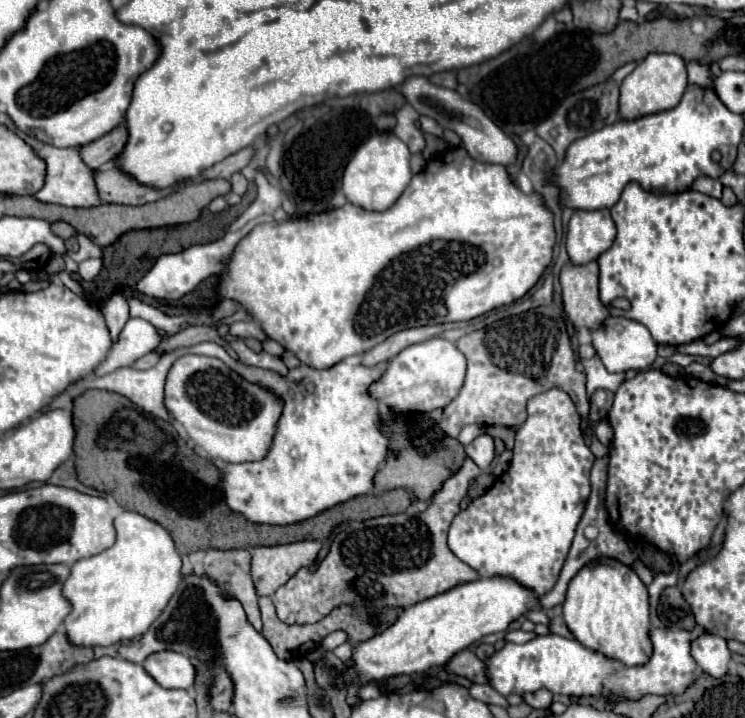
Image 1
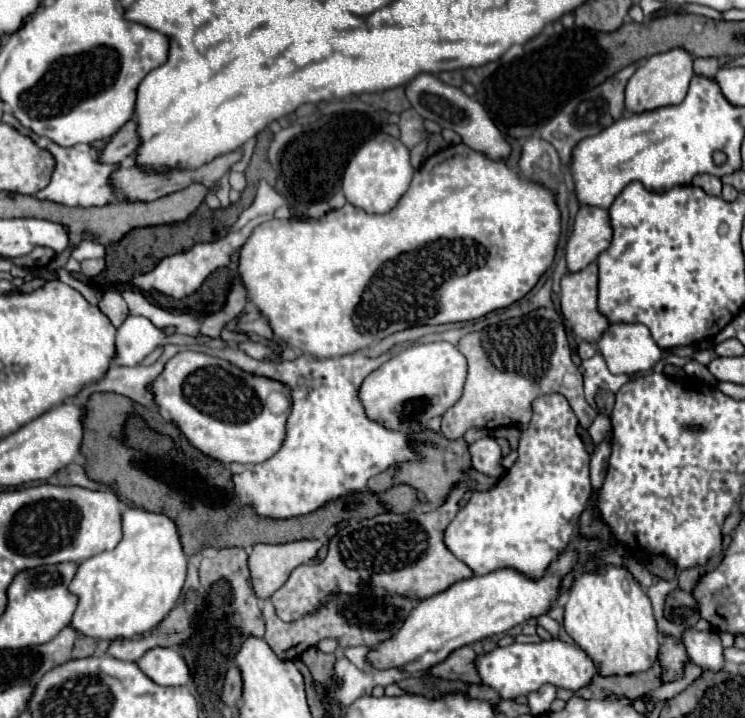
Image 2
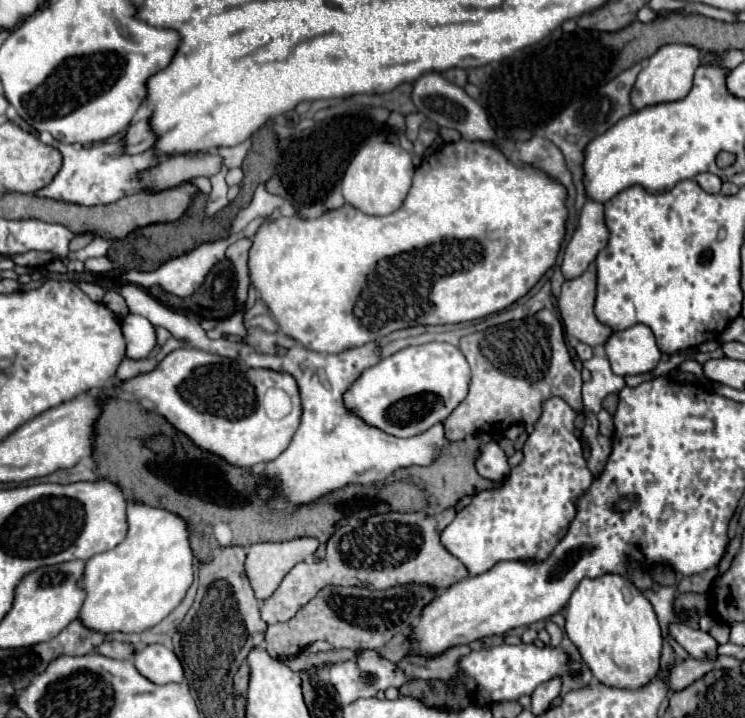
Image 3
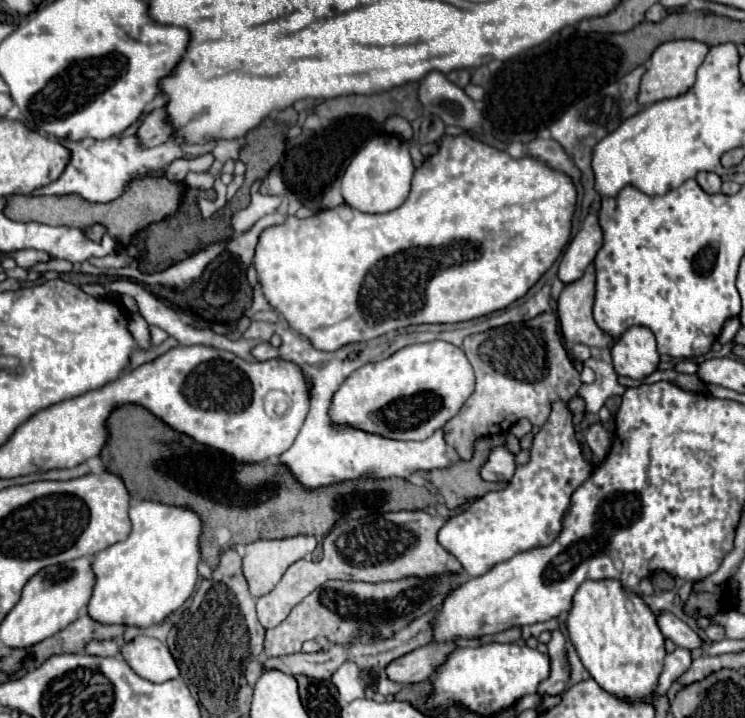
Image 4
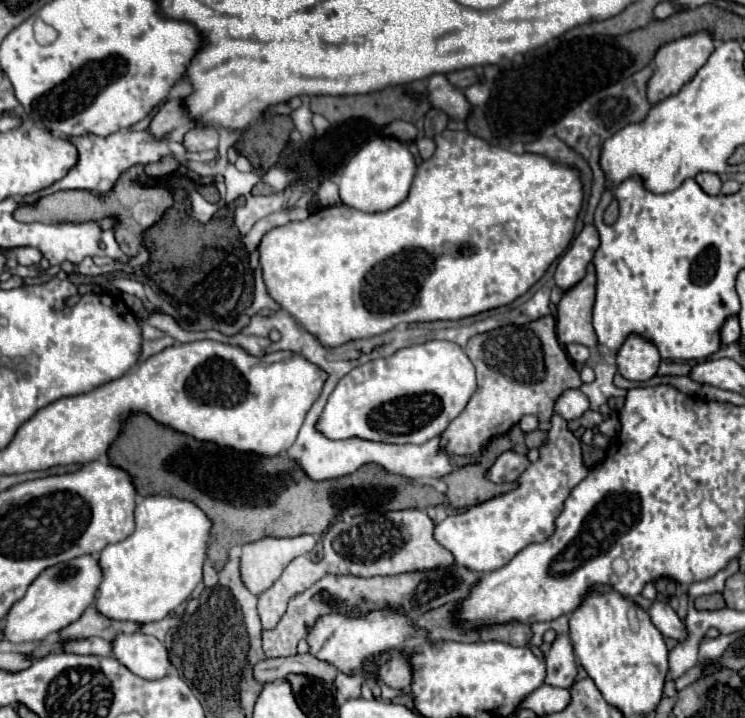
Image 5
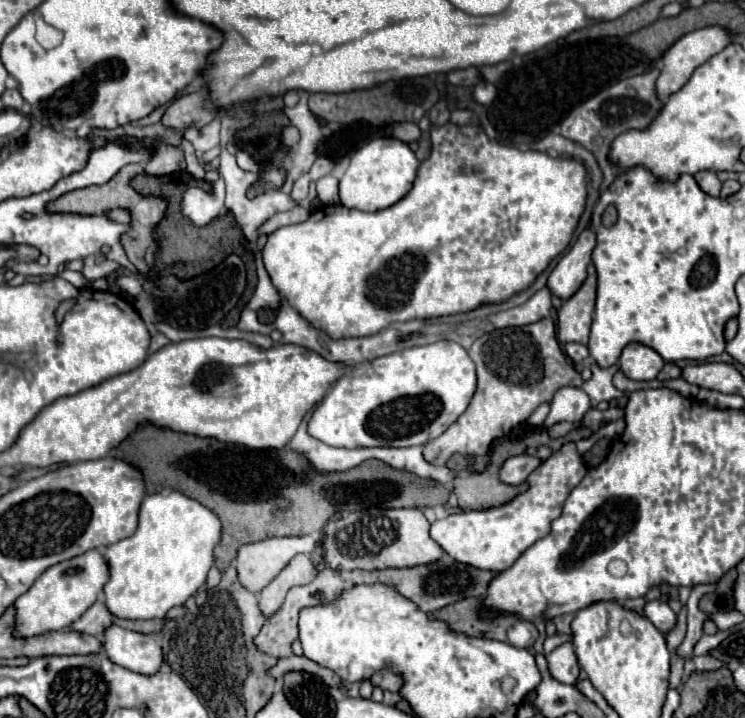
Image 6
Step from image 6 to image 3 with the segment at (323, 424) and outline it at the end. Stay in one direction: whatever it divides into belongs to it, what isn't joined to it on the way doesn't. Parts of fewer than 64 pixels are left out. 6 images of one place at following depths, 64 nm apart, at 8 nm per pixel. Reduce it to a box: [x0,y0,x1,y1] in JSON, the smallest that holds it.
[344,342,470,438]

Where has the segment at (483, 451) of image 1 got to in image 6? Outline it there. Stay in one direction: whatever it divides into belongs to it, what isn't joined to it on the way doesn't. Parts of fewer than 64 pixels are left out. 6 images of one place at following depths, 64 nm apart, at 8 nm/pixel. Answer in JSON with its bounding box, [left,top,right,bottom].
[498,454,540,486]

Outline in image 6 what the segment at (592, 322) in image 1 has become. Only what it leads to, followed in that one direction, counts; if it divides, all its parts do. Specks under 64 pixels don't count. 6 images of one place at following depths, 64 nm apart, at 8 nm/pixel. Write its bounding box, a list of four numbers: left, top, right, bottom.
[558,266,596,344]

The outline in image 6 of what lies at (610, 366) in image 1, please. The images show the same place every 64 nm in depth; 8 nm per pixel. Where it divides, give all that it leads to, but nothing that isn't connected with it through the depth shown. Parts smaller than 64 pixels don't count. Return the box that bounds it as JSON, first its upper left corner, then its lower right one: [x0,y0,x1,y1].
[620,342,664,380]

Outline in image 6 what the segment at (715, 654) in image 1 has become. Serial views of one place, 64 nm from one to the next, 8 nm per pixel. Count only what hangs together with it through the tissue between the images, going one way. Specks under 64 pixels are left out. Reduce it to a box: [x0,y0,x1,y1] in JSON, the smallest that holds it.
[644,600,676,634]

